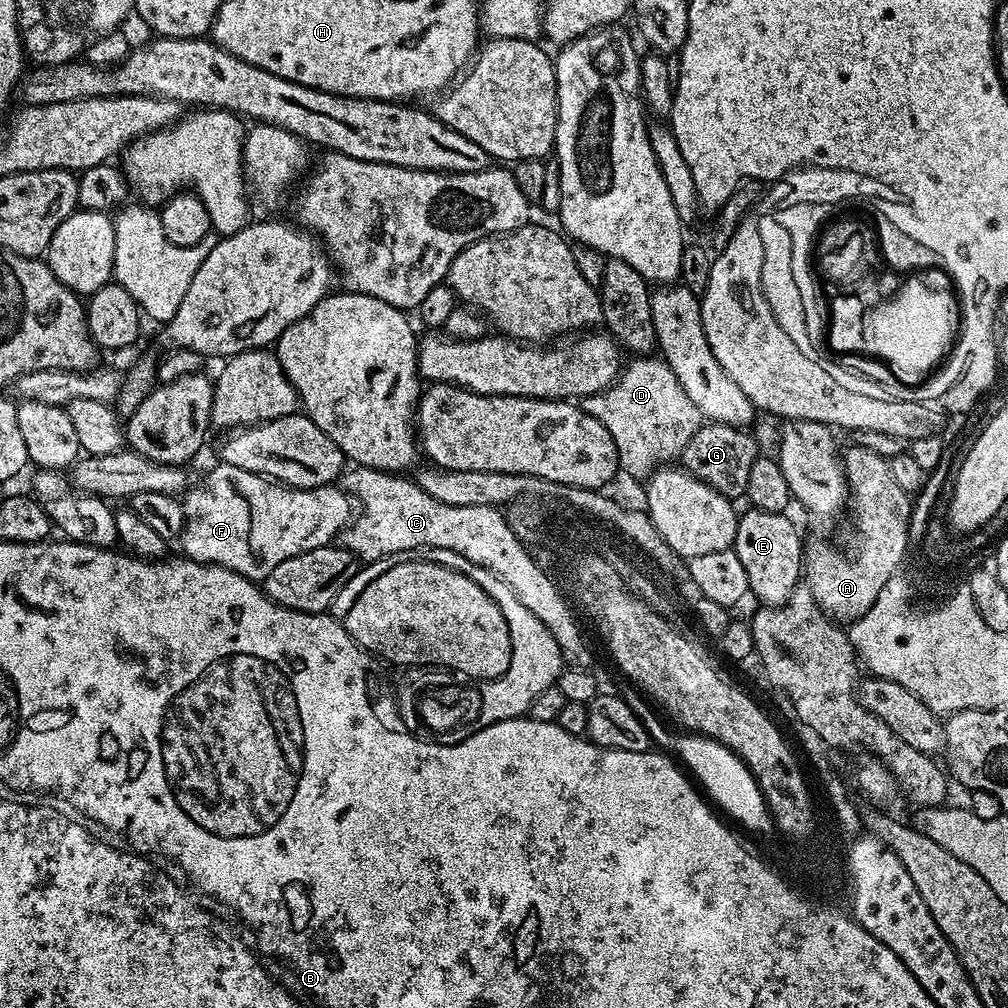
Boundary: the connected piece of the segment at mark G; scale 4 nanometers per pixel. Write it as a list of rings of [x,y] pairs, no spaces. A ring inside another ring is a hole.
[[[701,423],[694,438],[686,442],[686,450],[682,450],[679,463],[685,472],[706,482],[711,488],[718,490],[718,494],[733,502],[739,501],[738,498],[745,495],[750,470],[758,457],[756,440],[750,433],[751,431],[725,424]]]

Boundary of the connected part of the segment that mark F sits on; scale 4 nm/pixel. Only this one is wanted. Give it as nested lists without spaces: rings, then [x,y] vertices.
[[[217,463],[217,468],[212,468],[205,478],[205,488],[189,487],[188,491],[183,493],[182,503],[184,506],[184,533],[180,535],[178,541],[179,547],[184,547],[183,555],[189,560],[196,560],[200,564],[217,564],[226,570],[234,570],[238,574],[242,574],[248,580],[263,582],[270,574],[270,570],[274,570],[274,566],[278,566],[281,562],[286,562],[286,558],[294,558],[298,554],[306,554],[306,550],[314,550],[315,548],[327,548],[333,543],[332,540],[341,535],[344,529],[348,527],[354,516],[354,504],[347,492],[340,486],[325,486],[323,488],[289,488],[275,480],[268,479],[267,476],[259,476],[250,470],[242,470],[238,466],[230,466],[229,464]]]

